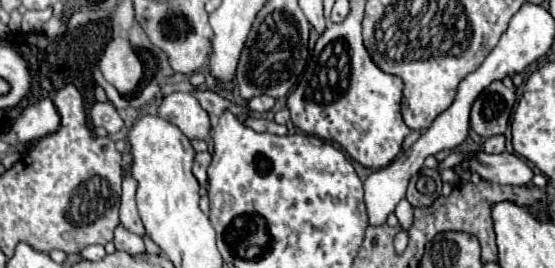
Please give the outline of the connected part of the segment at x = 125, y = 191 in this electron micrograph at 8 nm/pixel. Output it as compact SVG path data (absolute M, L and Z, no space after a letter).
M128 173L128 175L124 177L124 185L122 185L120 221L122 221L122 225L124 225L128 231L132 231L132 233L136 233L136 235L140 235L140 237L146 237L146 229L144 229L144 225L142 225L142 221L140 221L140 215L138 215L138 209L136 209L136 185L138 185L138 183L134 183L132 175Z

